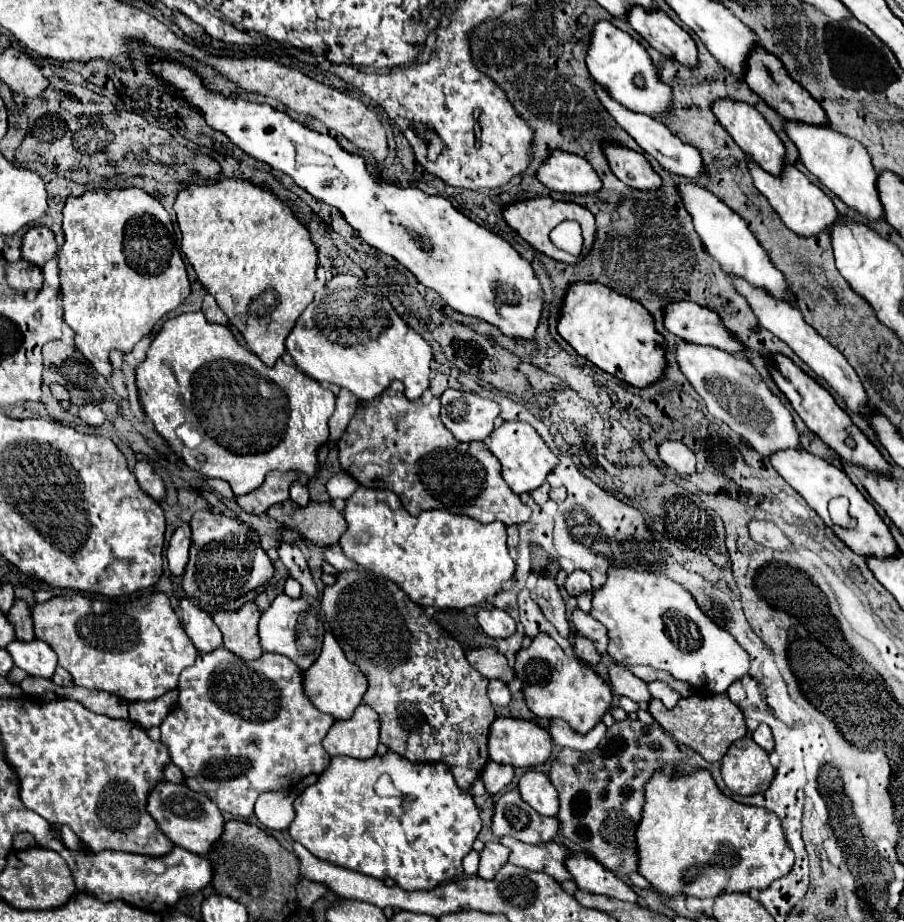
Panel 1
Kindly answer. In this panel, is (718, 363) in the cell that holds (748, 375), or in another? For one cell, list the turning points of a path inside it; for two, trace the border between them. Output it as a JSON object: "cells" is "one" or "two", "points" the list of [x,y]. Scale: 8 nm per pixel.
{"cells":"one","points":[[734,376]]}

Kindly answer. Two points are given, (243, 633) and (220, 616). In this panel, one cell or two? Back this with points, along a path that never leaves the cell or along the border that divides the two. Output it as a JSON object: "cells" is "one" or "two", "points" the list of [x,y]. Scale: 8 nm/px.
{"cells":"one","points":[[228,630]]}

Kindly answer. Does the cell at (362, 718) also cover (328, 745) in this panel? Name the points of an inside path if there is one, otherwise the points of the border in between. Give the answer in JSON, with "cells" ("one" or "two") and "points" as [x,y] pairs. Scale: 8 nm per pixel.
{"cells":"one","points":[[344,726]]}

